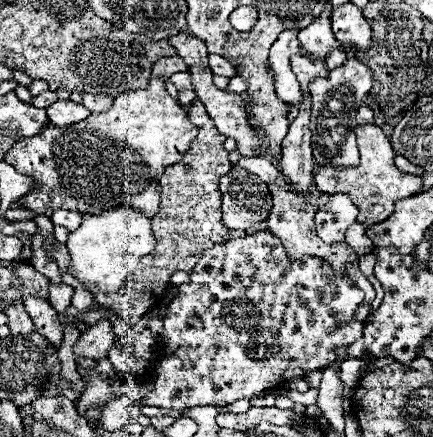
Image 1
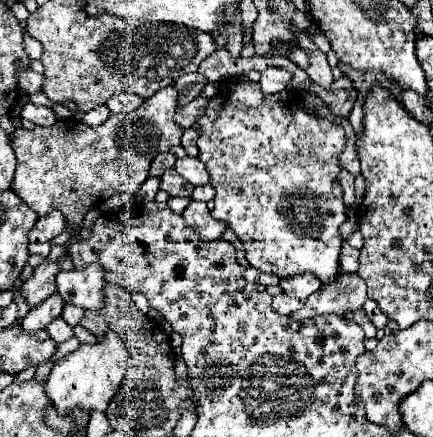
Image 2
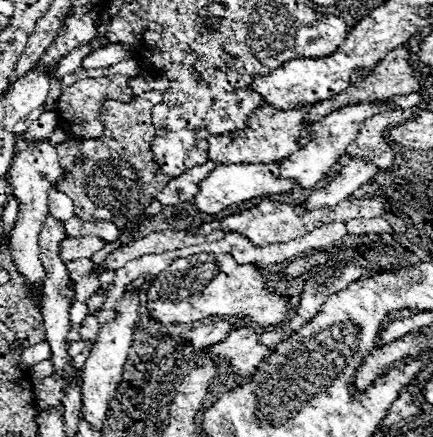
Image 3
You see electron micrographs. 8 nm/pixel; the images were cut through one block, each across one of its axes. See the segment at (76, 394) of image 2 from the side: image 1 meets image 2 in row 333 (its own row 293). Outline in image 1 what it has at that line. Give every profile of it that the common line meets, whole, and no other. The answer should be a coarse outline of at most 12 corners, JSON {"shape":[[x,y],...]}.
{"shape":[[134,206],[84,214],[72,274],[116,294],[156,246]]}

